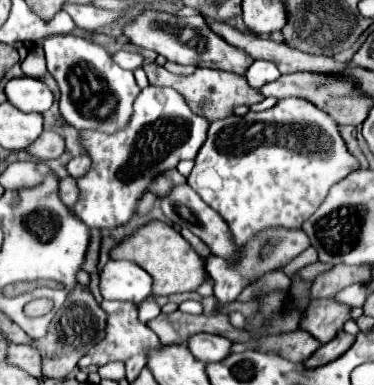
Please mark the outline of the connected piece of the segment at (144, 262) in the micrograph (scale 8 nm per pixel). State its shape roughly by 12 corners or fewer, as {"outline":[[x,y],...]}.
{"outline":[[154,221],[112,249],[138,263],[154,295],[196,291],[204,259]]}

